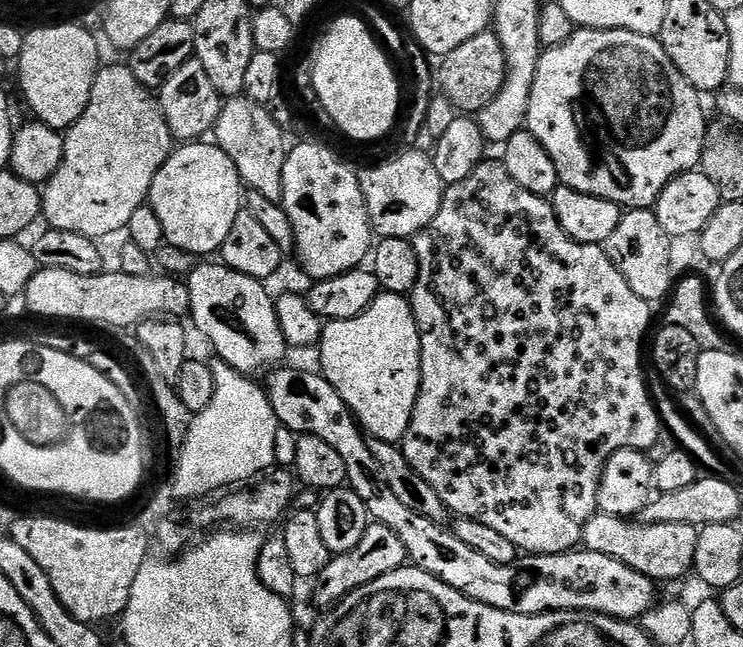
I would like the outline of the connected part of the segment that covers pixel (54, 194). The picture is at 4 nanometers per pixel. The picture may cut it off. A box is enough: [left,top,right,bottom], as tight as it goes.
[42,63,174,242]

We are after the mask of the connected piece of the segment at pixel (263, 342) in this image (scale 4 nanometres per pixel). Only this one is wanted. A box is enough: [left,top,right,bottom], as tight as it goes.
[186,262,289,374]

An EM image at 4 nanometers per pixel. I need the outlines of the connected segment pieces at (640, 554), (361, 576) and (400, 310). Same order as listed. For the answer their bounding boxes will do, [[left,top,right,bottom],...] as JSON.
[[583,514,698,582],[311,523,408,610],[318,291,420,444]]

